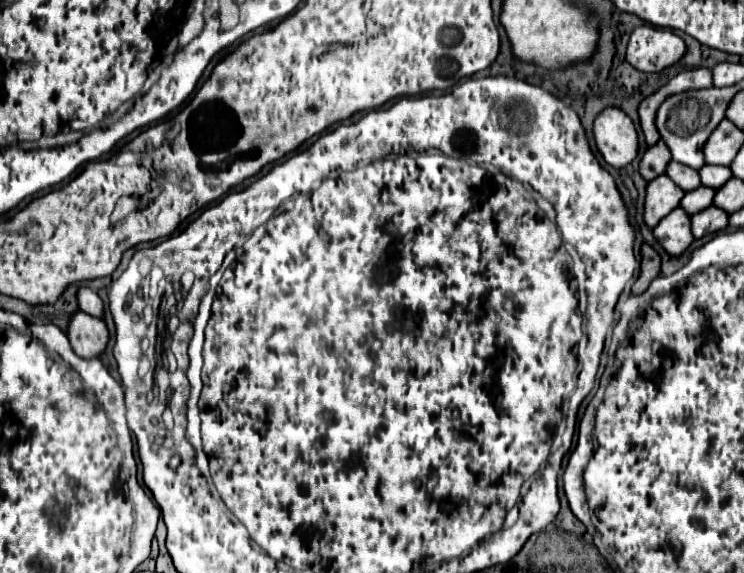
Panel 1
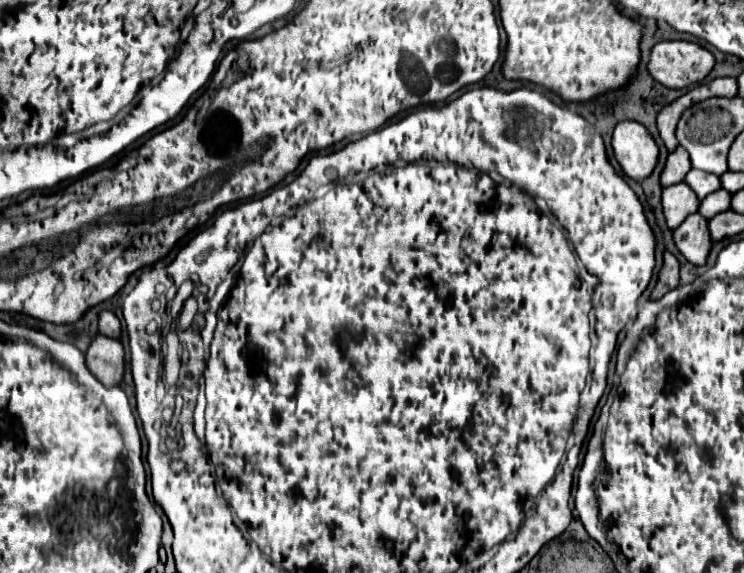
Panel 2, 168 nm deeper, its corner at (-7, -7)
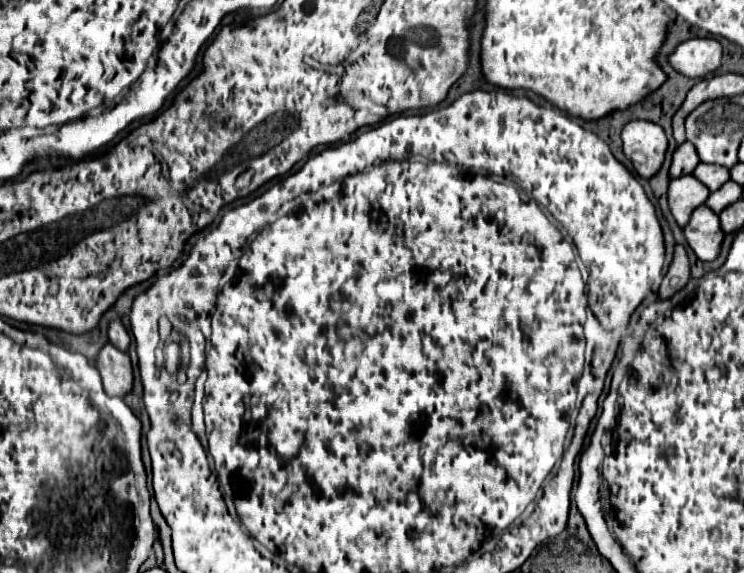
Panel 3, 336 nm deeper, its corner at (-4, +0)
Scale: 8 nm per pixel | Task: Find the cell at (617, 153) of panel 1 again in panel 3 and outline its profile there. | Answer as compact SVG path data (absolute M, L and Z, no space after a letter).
M630 121L622 129L622 151L632 161L634 171L650 179L662 165L668 139L660 125L652 121Z

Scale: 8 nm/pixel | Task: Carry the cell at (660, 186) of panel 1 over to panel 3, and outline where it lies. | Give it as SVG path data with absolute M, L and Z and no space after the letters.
M694 175L672 179L668 185L668 205L676 223L684 227L690 219L692 209L700 207L708 195L710 191L706 189L706 185L702 185Z

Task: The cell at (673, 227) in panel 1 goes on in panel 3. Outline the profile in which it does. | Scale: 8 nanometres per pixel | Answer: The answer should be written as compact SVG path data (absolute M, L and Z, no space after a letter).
M700 205L692 211L692 217L684 227L684 237L700 261L714 261L724 239L718 215L706 205Z

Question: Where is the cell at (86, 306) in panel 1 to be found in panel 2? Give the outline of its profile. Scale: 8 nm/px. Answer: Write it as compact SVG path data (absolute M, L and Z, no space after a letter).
M109 310L101 312L99 314L99 332L103 336L109 336L109 338L119 338L121 336L121 322L119 322L119 318L113 312L109 312Z

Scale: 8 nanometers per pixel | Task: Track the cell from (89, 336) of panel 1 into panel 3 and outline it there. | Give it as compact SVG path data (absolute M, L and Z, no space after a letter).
M106 343L98 357L96 357L96 369L102 375L102 383L104 383L104 391L108 395L118 395L122 397L124 393L128 393L132 389L132 363L130 357L116 349L112 343Z

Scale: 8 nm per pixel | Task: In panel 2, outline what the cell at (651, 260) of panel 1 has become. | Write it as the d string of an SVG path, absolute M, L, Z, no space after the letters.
M665 252L665 264L659 272L659 280L657 280L657 286L655 286L651 298L659 300L677 286L679 286L679 262L671 252Z

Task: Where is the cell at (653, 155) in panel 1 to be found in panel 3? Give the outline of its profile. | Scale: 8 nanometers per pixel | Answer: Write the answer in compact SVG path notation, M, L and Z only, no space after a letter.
M684 141L672 155L672 165L670 165L670 177L682 177L682 175L690 175L692 169L700 163L700 159L696 157L696 149L690 141Z

